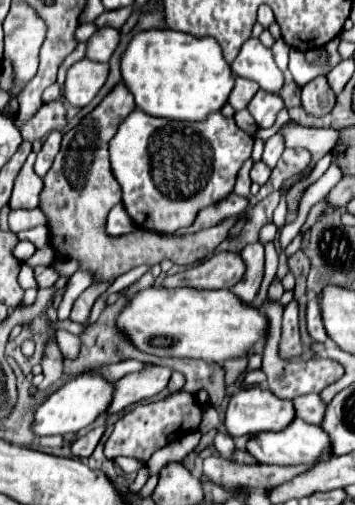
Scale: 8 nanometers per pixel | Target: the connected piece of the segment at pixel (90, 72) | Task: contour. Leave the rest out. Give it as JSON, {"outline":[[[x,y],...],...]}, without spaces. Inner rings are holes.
{"outline":[[[83,59],[75,63],[67,71],[65,81],[65,97],[73,107],[89,105],[99,89],[105,85],[109,75],[109,63],[97,63],[91,59]]]}

